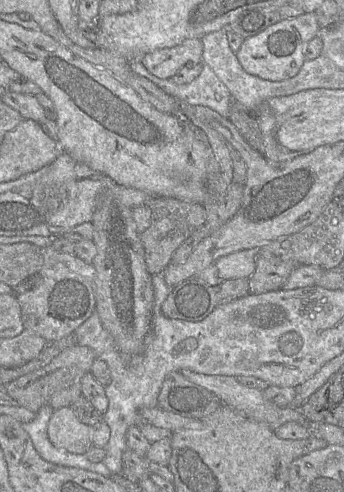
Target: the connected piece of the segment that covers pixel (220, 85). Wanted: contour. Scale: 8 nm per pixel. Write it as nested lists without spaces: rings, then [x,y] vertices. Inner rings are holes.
[[[140,60],[129,62],[133,72],[150,80],[178,100],[190,105],[207,106],[228,117],[234,98],[227,86],[217,77],[208,64],[202,62],[200,75],[191,83],[177,84],[171,78],[161,79],[152,75]]]

